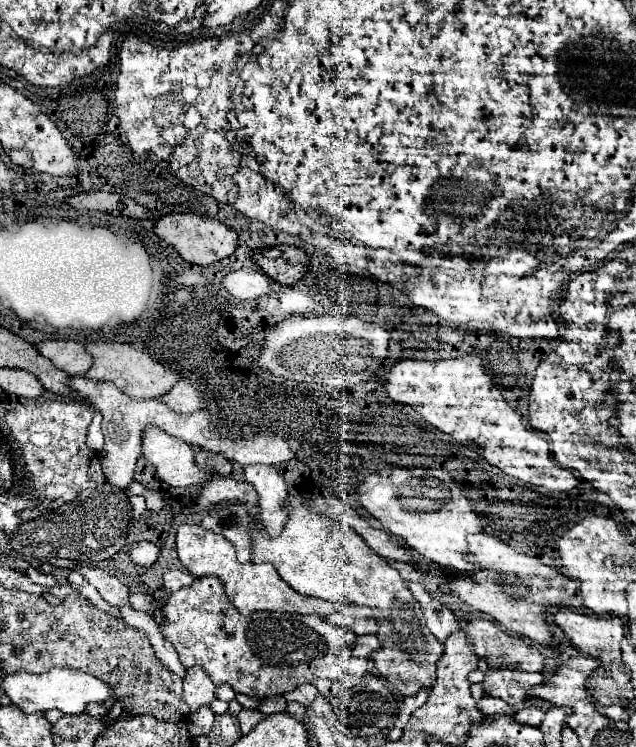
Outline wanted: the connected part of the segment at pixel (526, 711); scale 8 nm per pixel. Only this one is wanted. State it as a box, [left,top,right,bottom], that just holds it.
[516,708,544,726]

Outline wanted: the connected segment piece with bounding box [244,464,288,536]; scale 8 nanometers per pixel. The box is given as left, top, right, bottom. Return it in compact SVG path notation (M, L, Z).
M248 464L244 466L244 478L256 488L260 494L260 520L266 530L276 536L286 522L286 512L282 506L286 504L286 484L274 466L264 464Z

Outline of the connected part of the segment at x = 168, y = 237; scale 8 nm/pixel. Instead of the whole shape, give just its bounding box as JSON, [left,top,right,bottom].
[154,212,238,266]

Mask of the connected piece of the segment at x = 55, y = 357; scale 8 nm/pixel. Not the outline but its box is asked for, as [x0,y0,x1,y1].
[36,340,94,376]

